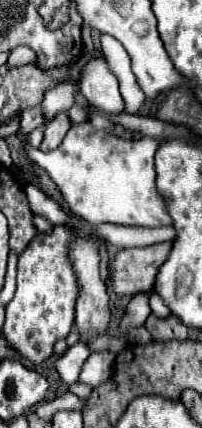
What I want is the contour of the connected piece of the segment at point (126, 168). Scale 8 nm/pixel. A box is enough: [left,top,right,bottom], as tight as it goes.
[22,113,170,225]

